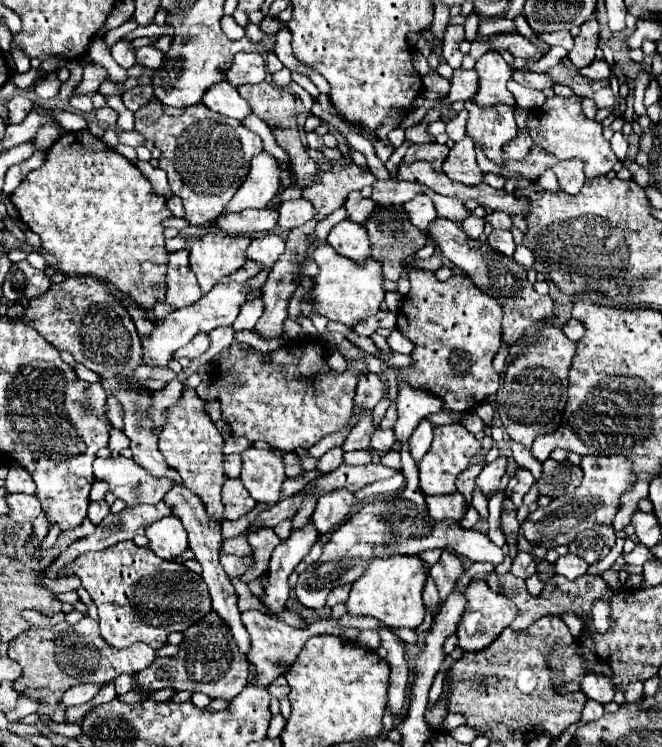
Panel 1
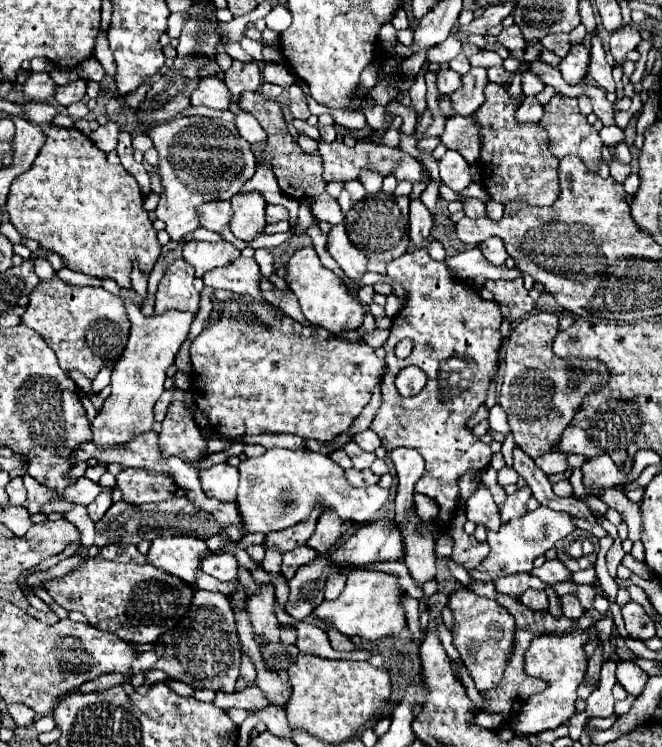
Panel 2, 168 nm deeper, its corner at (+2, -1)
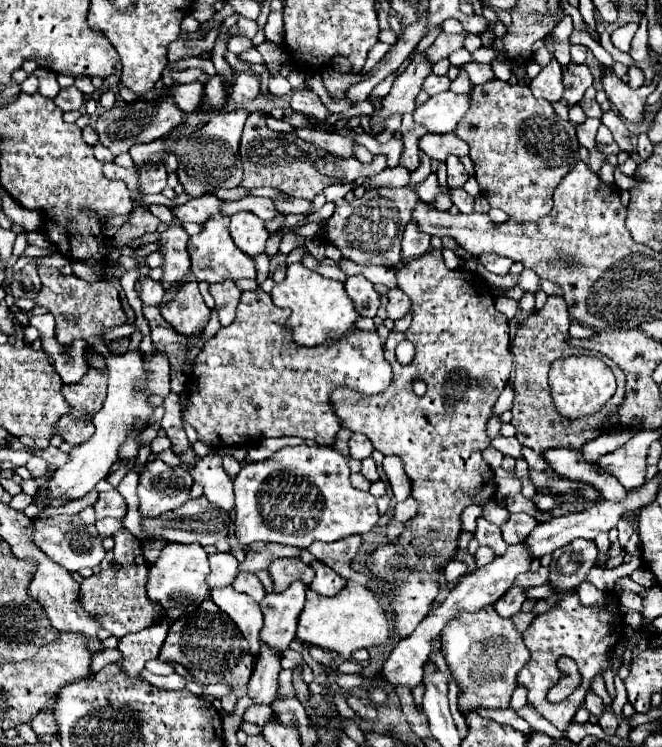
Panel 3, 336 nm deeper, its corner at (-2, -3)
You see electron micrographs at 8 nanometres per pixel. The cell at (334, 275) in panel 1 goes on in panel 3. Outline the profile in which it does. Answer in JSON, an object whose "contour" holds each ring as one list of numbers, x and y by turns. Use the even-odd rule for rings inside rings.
{"contour":[[302,262,290,264,288,274,280,284,274,284,272,288,272,300,280,308,290,308,290,320,288,326,294,332,296,342,302,346,316,346,316,344,326,344,330,340,342,338,346,332,356,330,356,322,362,318,346,294,346,288,338,280,324,278,318,272,308,270]]}

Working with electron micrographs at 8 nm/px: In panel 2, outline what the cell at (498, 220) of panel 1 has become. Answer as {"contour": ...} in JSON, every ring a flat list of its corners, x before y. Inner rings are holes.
{"contour":[[466,198,466,200,462,202,462,206,464,206,464,214,466,214,468,218,486,216,486,204,484,204,482,200,478,200,478,198]]}

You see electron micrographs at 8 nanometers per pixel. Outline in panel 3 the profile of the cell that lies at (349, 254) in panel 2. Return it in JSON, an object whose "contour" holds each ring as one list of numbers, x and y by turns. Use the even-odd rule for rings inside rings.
{"contour":[[350,276,346,280,346,292,362,316,376,316,376,310,380,308,380,294,374,290,372,282,364,276]]}

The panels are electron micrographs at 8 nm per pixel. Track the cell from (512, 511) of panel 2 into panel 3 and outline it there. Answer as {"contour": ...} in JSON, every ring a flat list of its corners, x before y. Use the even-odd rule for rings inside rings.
{"contour":[[510,514,510,518,502,524,502,538,508,544,522,542,536,528,536,524,536,518,528,514]]}

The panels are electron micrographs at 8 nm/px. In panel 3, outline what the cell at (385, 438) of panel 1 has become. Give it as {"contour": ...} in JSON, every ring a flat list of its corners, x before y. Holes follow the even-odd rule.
{"contour":[[352,434,352,438,350,438,350,458,364,460,364,458,372,456,372,452,374,452,374,446,364,434]]}

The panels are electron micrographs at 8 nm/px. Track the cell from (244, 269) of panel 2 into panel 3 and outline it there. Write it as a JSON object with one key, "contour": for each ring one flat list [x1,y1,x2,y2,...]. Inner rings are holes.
{"contour":[[228,278,224,282,210,284,210,294,216,300,216,310,218,310,218,316,220,316,220,324,228,326,234,320,234,310,240,302,242,290,236,286,236,282,232,278]]}

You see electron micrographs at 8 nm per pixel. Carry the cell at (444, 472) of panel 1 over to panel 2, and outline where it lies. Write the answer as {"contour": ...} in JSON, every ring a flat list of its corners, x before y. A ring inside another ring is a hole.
{"contour":[[424,248,392,260,386,274,406,288,408,302,394,316,390,336,384,342,388,370,382,378,382,404,370,428,380,436,386,450,406,446,422,454,426,470,416,482,416,492,436,500,440,508,436,524,448,530,456,514,454,504,458,500,460,476,468,470,480,472,488,468,492,458,490,446,474,436,466,420,486,402,488,386,496,376,502,344,502,312,494,300,484,300,476,288,454,278],[402,338,414,340,414,350,406,360,394,356,394,346],[410,364,416,364,428,374,428,384,418,396,404,398,398,394,394,378]]}

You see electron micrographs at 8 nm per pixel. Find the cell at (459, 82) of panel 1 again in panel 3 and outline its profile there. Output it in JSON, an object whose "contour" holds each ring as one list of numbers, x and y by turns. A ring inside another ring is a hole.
{"contour":[[430,74,426,80,424,80,424,90,434,96,434,94,440,94,440,92,448,92,450,90,450,84,452,80,448,76,436,76,436,74]]}

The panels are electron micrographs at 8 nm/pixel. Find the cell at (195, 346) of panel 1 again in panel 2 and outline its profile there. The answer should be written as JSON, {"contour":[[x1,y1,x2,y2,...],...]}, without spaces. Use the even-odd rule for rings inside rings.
{"contour":[[240,296,240,300,236,300,236,298,226,300,226,308,224,308,224,314,222,314,220,322,216,322,216,324,210,326,210,328,206,328,206,330,192,342,192,346,190,346,190,360,192,360,192,374,197,378,194,385,198,388,198,390,192,390,194,402,196,402,196,406,204,412,204,416,206,416,208,422,210,422,210,426,212,426,218,434,222,434,222,436,226,436,226,438,236,438,242,437,244,434,284,434,284,432,288,432,288,434,296,434,296,436,300,436,300,438,310,438,310,440,318,440,318,442,330,442,330,440,334,440,336,436,340,436,344,430,348,430,348,426,354,422,354,418,356,418,356,416,362,412,362,408,370,402,372,390,374,390,374,386,380,382,380,378,382,378,382,374,384,374,384,368,386,368,384,360,380,360,380,358,374,354,374,348,370,348,364,340,350,342,350,340,346,340,346,338,342,338,342,336,338,336,338,334,332,334,332,332,324,330,324,328,304,326,304,324,292,320,290,316,286,316,286,314,282,314,282,312,270,308,268,304,258,302,258,300,252,300,252,296],[240,302,244,302,244,304,248,306,248,312,246,312,246,314,248,314,248,316,252,314,258,324,250,326,250,324,246,322,246,314,240,312]]}

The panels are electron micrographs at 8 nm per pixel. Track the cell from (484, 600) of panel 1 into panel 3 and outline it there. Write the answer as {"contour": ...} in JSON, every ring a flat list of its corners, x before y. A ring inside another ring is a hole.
{"contour":[[484,606,478,612,458,612,450,622,446,622,442,634,442,654,446,658,448,668,452,670,458,686,460,686,460,696,458,696,458,708,464,714,464,710,476,710,476,708,508,708,510,706,510,696,514,692,516,676,520,668,528,662,530,654,528,648,522,642,522,634,516,630,514,622,510,618,500,616,494,606]]}

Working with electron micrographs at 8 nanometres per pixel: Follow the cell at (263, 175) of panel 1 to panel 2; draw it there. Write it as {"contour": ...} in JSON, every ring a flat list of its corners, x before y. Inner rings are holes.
{"contour":[[258,192,238,194,230,200,232,204,232,220,230,230,242,242,252,242,264,234,264,210,266,200]]}

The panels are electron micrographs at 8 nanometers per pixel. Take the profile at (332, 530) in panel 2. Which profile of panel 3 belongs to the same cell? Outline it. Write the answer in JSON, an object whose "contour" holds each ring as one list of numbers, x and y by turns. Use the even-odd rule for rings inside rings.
{"contour":[[348,536,348,538,336,540,336,542,314,542,308,550,320,562,324,562,332,570,336,570,342,578,356,582,358,572,350,568,350,562,352,562,358,546,360,546,360,536]]}

